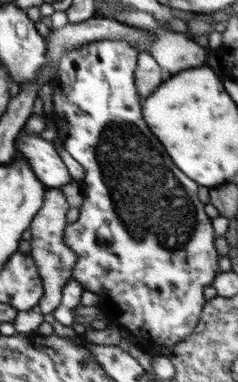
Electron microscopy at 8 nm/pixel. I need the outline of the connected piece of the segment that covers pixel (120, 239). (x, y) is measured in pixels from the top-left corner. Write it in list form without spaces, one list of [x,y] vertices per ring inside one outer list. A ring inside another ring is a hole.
[[[127,40],[89,41],[75,49],[65,51],[63,57],[59,59],[58,73],[55,76],[54,84],[57,90],[53,94],[54,109],[51,114],[58,134],[57,138],[63,143],[63,147],[69,151],[69,154],[84,168],[84,177],[81,181],[83,199],[79,207],[80,216],[78,221],[67,223],[63,234],[63,243],[77,254],[77,264],[73,267],[72,278],[77,280],[85,288],[85,291],[94,292],[97,296],[105,296],[103,300],[113,300],[113,312],[123,326],[143,326],[143,328],[126,329],[132,340],[152,351],[169,352],[173,350],[173,346],[177,342],[183,342],[199,323],[207,301],[204,295],[205,287],[211,285],[217,272],[220,272],[220,255],[215,249],[215,241],[218,236],[211,225],[212,219],[205,213],[204,204],[197,196],[199,186],[191,178],[187,178],[181,170],[177,170],[177,166],[171,162],[171,158],[167,156],[167,152],[159,144],[159,140],[151,134],[151,129],[143,118],[142,100],[139,98],[139,92],[135,86],[135,69],[141,51],[143,50],[131,46]],[[101,228],[109,228],[109,232],[113,234],[97,234],[96,230],[101,230]]]

